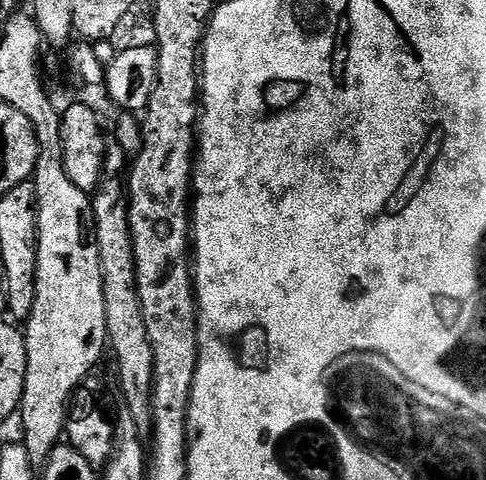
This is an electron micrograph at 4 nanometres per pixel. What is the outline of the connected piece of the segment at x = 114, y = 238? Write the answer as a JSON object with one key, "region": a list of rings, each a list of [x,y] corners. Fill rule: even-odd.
{"region":[[[112,144],[104,156],[103,177],[94,191],[92,211],[96,221],[98,256],[102,260],[102,280],[106,300],[106,328],[110,339],[110,354],[116,357],[120,369],[120,390],[128,401],[127,413],[137,427],[152,425],[152,392],[154,376],[154,352],[150,336],[146,332],[146,320],[136,287],[136,260],[134,244],[130,236],[128,219],[128,187],[126,185],[126,155],[122,147]]]}

